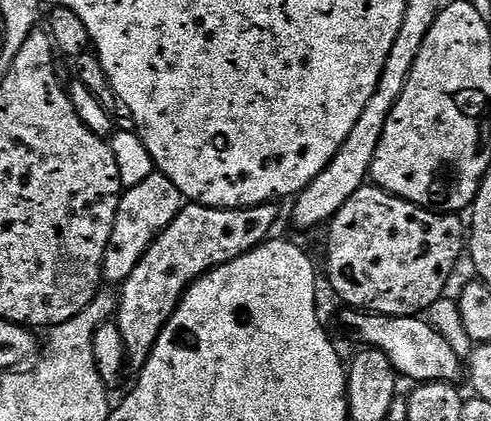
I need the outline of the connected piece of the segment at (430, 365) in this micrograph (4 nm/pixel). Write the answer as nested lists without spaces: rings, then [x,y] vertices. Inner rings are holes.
[[[380,316],[377,323],[376,346],[389,356],[393,370],[400,376],[411,379],[413,383],[425,382],[458,382],[459,373],[463,371],[463,363],[457,360],[453,347],[432,327],[424,323],[421,317]]]

